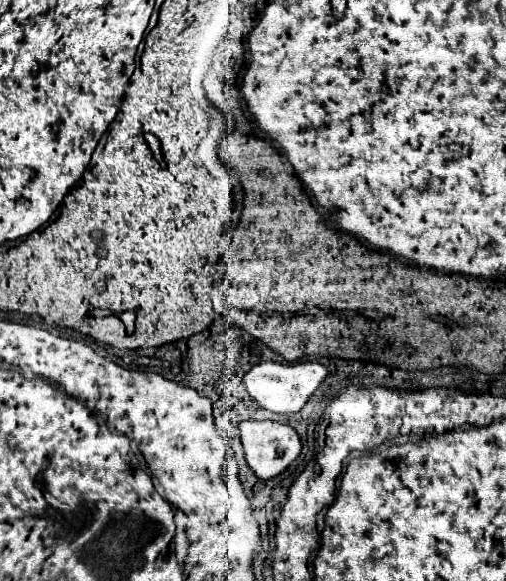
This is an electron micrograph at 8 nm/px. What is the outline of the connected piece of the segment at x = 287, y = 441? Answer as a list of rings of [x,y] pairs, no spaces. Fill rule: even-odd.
[[[243,421],[239,423],[239,431],[247,465],[251,467],[255,477],[263,481],[283,473],[291,465],[291,461],[297,459],[301,451],[301,439],[295,433],[295,429],[277,421]]]

